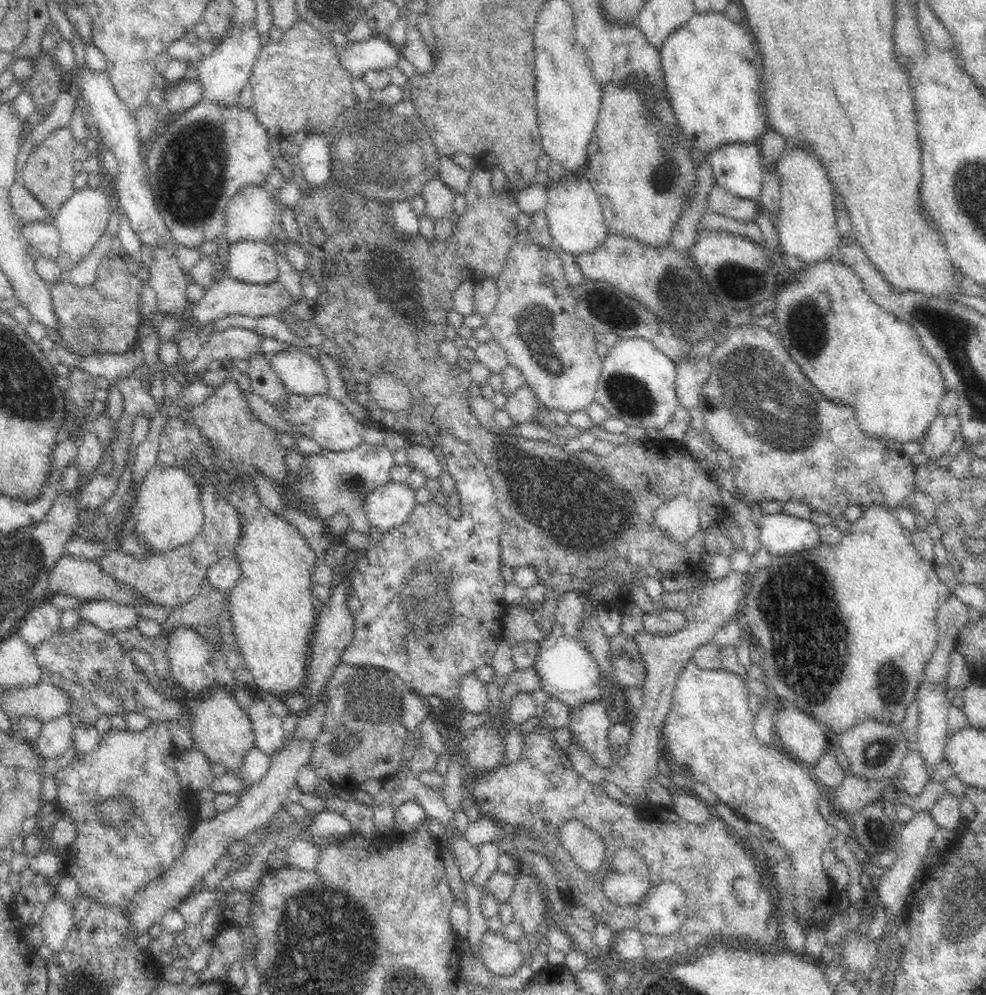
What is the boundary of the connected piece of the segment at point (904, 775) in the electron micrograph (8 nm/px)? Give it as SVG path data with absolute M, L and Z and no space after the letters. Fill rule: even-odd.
M915 748L908 750L901 764L897 786L910 798L918 798L922 796L928 780L930 780L929 772L920 753Z

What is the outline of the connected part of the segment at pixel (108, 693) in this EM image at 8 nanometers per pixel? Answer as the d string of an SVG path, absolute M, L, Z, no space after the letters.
M81 622L81 626L72 633L60 633L52 636L48 642L33 650L38 668L41 672L41 682L50 683L70 694L73 712L81 718L82 725L96 726L96 722L102 716L126 716L130 712L142 714L146 720L154 722L179 722L182 718L183 705L172 703L170 699L163 699L154 691L139 672L135 672L136 666L125 655L126 649L110 633L103 632L98 628Z

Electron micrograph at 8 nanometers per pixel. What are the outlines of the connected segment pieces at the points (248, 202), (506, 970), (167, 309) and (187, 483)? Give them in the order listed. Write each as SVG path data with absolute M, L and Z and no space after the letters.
M246 186L238 190L238 194L228 201L226 206L223 242L230 245L238 242L269 242L273 241L274 233L278 231L277 209L270 201L270 192L262 186Z
M498 932L486 934L482 938L480 951L482 962L492 973L501 977L512 976L519 966L527 963L515 943L508 943Z
M152 248L152 254L152 261L149 264L151 276L148 285L156 294L157 310L161 316L181 316L184 310L190 307L187 301L187 286L190 283L188 275L180 268L176 257L170 256L163 248L156 248L156 250Z
M156 464L142 482L132 513L140 539L144 539L154 554L190 544L201 531L204 522L201 493L197 482L180 467Z

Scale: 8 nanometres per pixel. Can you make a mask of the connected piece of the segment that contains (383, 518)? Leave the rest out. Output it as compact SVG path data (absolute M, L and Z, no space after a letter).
M400 482L376 490L366 502L370 524L382 535L408 522L418 506L418 492L408 483Z

